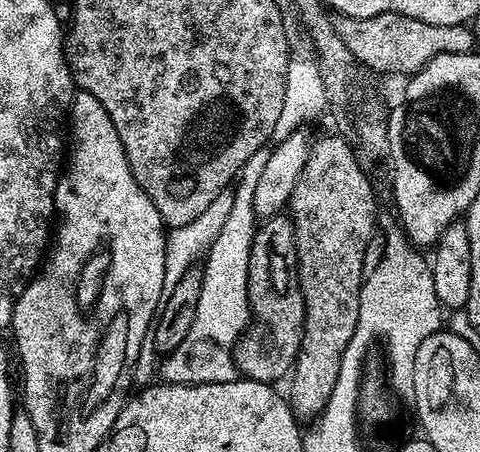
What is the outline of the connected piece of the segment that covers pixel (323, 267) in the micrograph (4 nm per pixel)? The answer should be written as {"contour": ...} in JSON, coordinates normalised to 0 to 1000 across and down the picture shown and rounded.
{"contour":[[[690,296],[690,301],[671,301],[652,312],[642,341],[642,358],[633,367],[633,376],[625,385],[625,394],[617,403],[617,412],[604,431],[604,449],[600,454],[600,476],[613,489],[613,542],[621,555],[621,631],[629,637],[629,657],[638,670],[638,701],[633,704],[633,739],[629,741],[629,763],[621,777],[621,794],[613,799],[608,830],[602,834],[604,876],[600,867],[600,892],[604,905],[613,912],[615,923],[646,920],[660,923],[663,914],[675,907],[675,898],[683,889],[683,881],[692,872],[692,854],[700,850],[700,827],[708,823],[708,801],[713,799],[713,777],[725,765],[725,757],[733,757],[733,739],[742,730],[742,712],[750,704],[750,642],[754,639],[754,622],[758,617],[758,591],[754,582],[763,575],[763,555],[771,549],[771,529],[779,522],[779,504],[783,513],[783,478],[779,487],[779,467],[785,465],[788,451],[779,445],[779,416],[771,409],[773,394],[767,381],[744,358],[744,345],[738,327],[715,301]]]}

